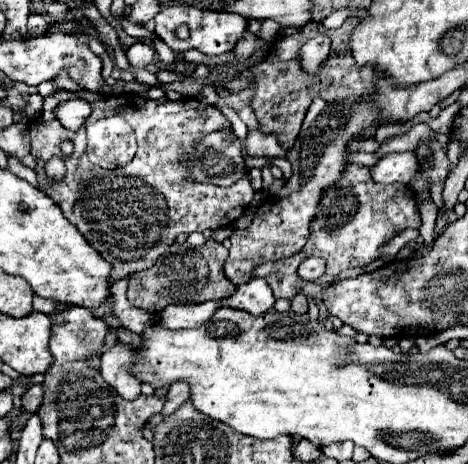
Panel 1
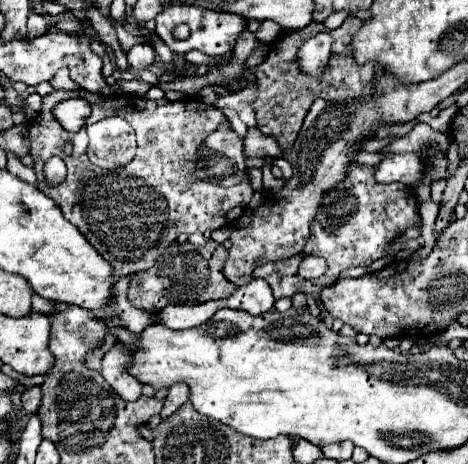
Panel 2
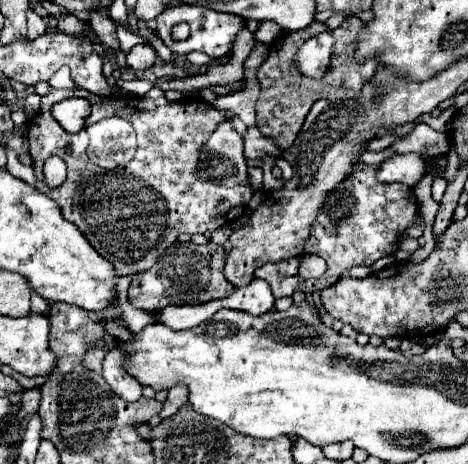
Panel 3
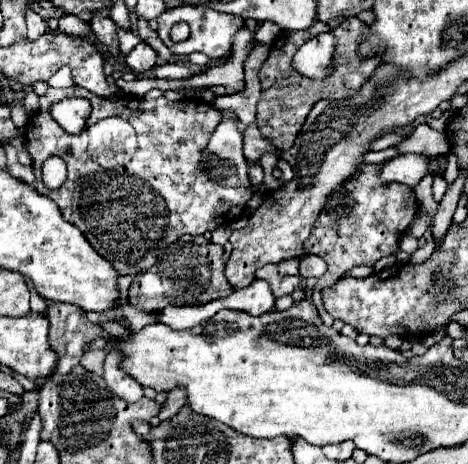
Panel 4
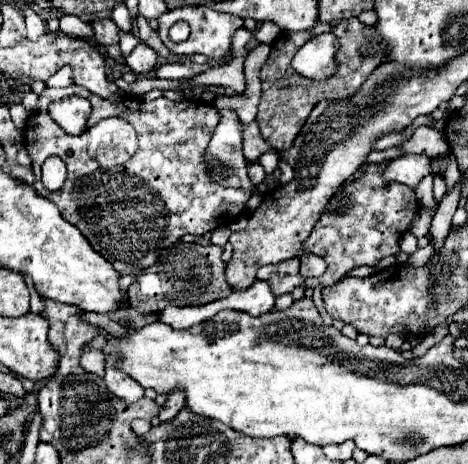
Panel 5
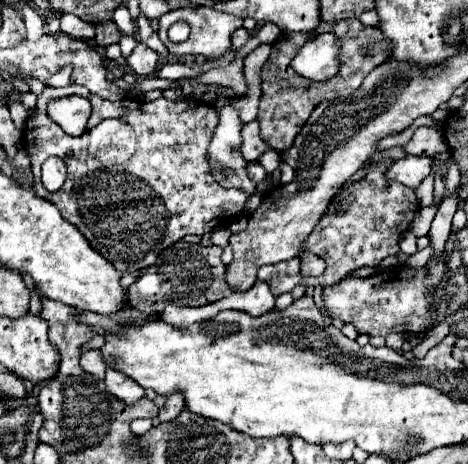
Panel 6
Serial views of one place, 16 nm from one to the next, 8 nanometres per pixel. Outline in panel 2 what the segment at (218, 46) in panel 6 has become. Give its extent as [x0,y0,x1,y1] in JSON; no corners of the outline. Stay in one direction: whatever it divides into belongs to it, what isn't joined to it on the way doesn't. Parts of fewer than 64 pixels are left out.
[156,6,246,58]

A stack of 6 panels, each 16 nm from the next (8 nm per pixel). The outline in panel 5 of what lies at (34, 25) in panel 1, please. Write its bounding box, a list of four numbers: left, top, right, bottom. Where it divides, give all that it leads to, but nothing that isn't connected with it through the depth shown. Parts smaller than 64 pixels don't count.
[24,4,46,40]

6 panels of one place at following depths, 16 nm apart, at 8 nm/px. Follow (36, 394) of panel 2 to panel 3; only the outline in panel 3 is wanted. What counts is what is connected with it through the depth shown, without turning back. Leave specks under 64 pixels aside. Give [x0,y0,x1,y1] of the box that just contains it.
[22,388,40,414]

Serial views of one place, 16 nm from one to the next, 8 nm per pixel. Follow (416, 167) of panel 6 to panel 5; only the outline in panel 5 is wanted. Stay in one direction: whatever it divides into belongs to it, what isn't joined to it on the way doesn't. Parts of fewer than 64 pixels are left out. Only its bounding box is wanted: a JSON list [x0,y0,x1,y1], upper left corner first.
[384,154,431,188]

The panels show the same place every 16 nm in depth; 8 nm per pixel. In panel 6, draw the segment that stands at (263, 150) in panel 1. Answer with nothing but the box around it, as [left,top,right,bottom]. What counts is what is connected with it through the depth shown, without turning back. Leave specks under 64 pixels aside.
[240,120,268,162]

